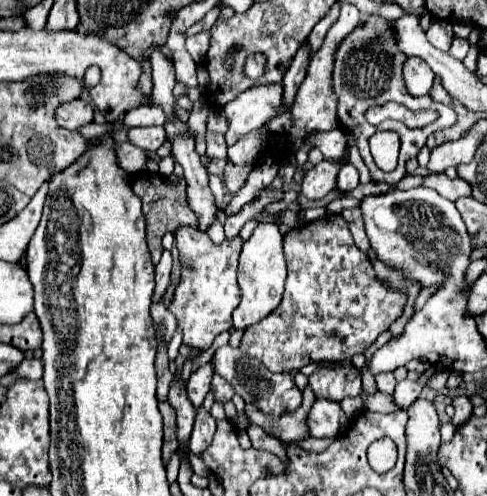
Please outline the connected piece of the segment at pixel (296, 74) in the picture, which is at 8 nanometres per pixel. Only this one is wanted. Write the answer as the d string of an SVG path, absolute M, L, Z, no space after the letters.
M305 42L305 44L297 50L297 54L295 54L295 58L293 58L293 62L291 62L285 78L283 78L283 88L285 88L283 100L285 100L287 106L293 104L293 98L295 98L295 94L297 94L297 88L299 88L299 84L303 82L303 78L305 78L305 74L307 74L309 52L311 52L309 42Z

